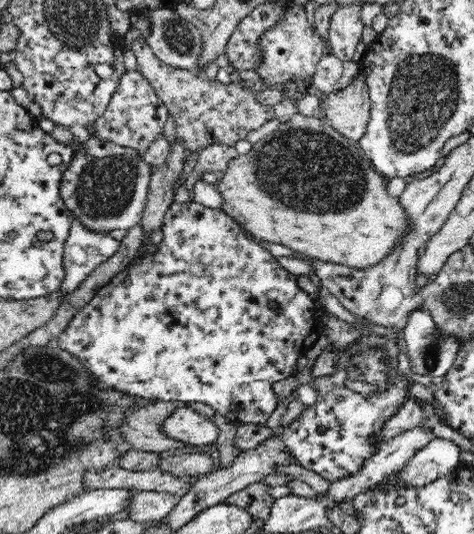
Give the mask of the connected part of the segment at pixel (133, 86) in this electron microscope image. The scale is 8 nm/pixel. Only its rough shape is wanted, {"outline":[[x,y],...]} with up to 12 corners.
{"outline":[[137,68],[125,71],[95,137],[141,156],[167,107]]}

